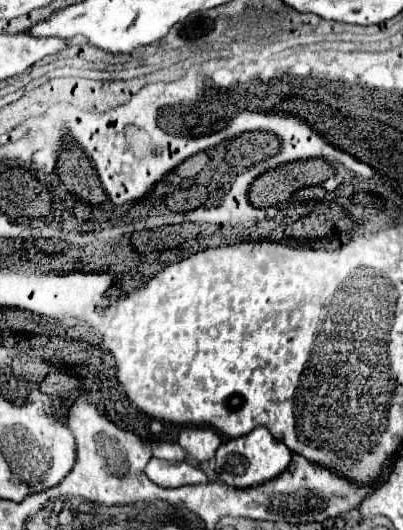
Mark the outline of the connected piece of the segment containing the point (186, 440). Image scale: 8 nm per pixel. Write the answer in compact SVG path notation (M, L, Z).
M184 428L180 432L178 444L186 450L188 456L192 456L198 462L208 462L214 458L218 446L222 444L222 438L212 428Z

